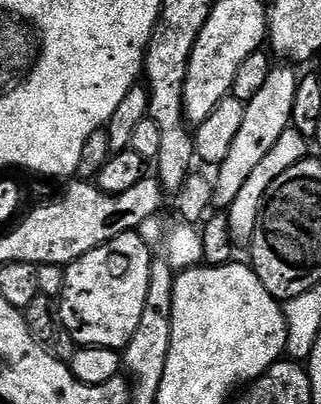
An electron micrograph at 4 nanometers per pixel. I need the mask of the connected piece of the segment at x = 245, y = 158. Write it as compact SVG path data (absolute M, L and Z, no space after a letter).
M277 64L270 71L265 85L254 95L254 99L246 102L242 115L242 127L226 154L226 159L218 167L220 174L215 174L212 187L212 204L217 210L226 211L234 203L238 191L246 184L246 178L254 172L254 167L262 163L262 159L278 143L282 131L286 131L292 124L292 112L294 111L294 91L298 91L300 77L295 73L295 68L287 64Z

